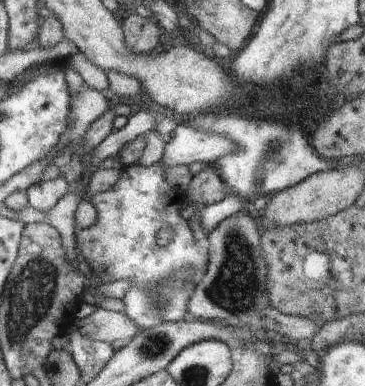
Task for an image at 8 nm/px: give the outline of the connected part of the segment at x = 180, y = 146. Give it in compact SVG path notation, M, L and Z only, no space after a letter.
M178 125L166 140L164 154L158 165L211 164L233 150L234 144L226 137Z

